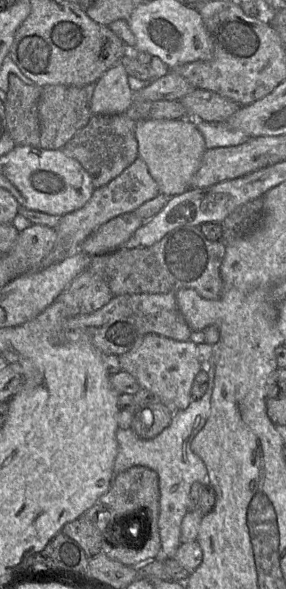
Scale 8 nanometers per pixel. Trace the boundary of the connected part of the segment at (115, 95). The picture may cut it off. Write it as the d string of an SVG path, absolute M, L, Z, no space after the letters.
M122 64L107 70L96 82L91 100L92 115L125 114L133 103L128 74Z

